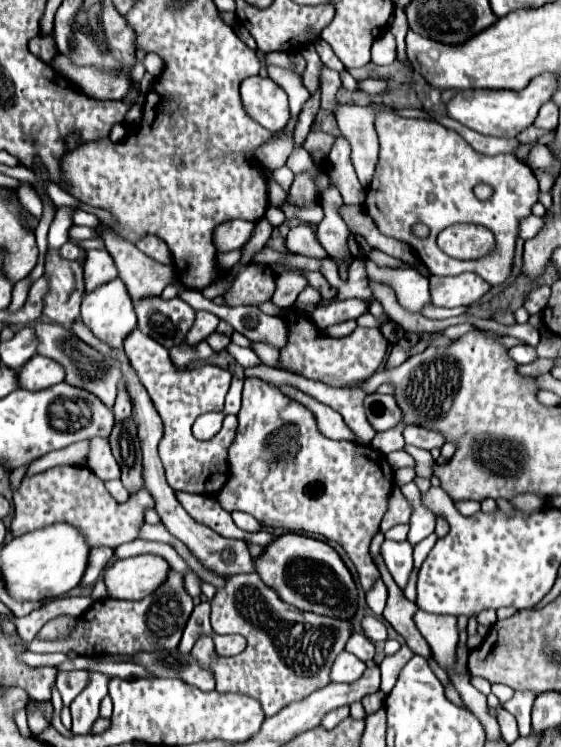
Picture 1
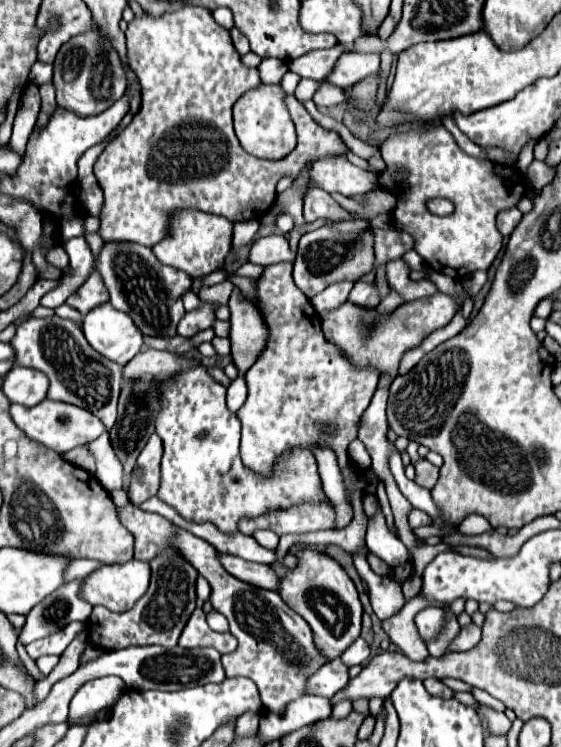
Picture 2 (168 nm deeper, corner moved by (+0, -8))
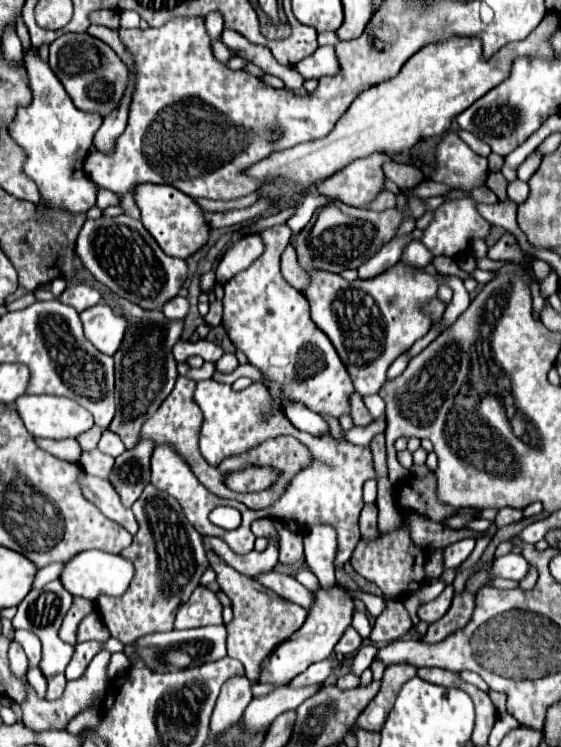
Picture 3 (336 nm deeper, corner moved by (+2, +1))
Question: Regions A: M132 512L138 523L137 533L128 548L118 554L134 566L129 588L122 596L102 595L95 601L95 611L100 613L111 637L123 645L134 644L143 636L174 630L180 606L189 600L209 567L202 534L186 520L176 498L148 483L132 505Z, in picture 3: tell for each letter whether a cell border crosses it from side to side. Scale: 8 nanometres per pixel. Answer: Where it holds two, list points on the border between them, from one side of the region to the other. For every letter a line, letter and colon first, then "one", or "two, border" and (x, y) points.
A: one

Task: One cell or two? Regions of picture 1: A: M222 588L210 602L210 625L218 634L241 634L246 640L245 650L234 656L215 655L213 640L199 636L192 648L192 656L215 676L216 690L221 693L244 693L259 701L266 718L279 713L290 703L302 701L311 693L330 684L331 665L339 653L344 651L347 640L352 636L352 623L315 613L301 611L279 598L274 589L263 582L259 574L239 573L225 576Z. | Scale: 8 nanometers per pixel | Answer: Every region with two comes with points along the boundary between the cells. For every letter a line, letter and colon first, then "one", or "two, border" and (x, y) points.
A: one

